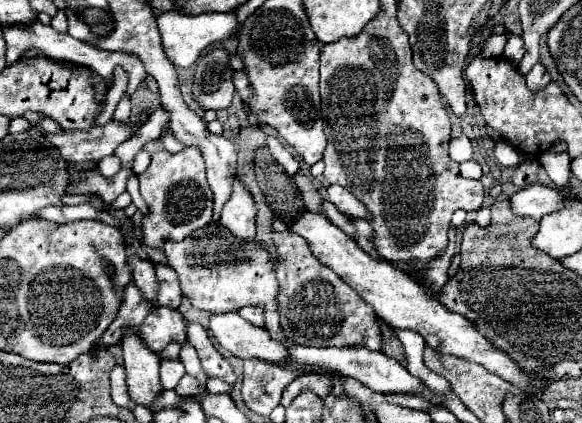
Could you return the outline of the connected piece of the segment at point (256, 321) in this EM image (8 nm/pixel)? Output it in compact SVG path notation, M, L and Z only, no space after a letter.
M245 306L239 310L239 314L251 322L253 326L263 326L265 324L265 318L263 318L263 308L261 306Z

